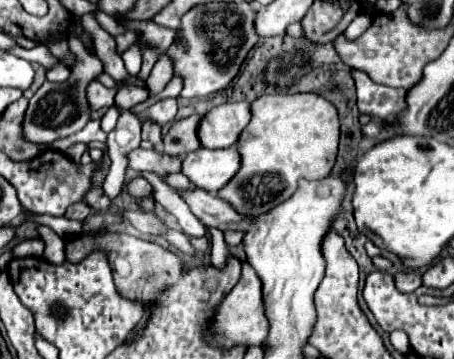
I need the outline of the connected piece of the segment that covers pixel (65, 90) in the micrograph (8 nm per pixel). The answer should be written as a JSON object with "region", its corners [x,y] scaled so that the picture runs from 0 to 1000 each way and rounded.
{"region":[[[156,103],[152,131],[161,148],[170,148],[170,175],[156,192],[156,214],[143,231],[99,226],[81,248],[81,259],[64,276],[64,298],[59,298],[55,331],[51,331],[51,387],[55,393],[68,393],[77,404],[104,404],[130,382],[148,382],[148,376],[178,365],[196,337],[196,292],[187,276],[187,242],[205,226],[209,209],[227,203],[227,175],[214,164],[214,153],[200,153],[183,136],[174,103]]]}

